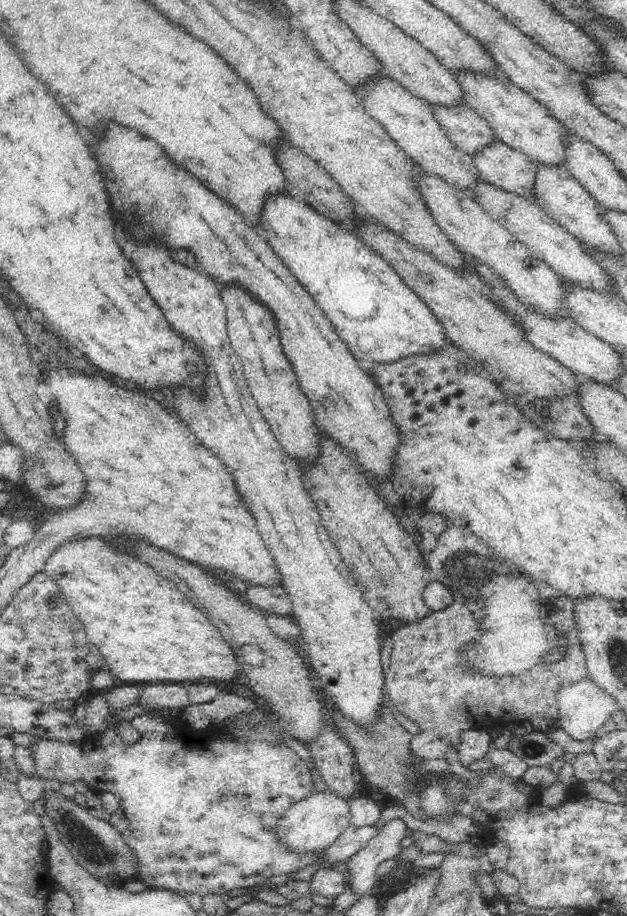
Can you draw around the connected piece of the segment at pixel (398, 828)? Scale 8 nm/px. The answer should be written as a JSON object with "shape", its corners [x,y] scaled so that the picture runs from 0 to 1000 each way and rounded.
{"shape":[[[640,894],[622,895],[577,928],[552,939],[557,954],[553,967],[565,972],[571,980],[592,976],[603,964],[600,947],[641,928],[638,918],[649,913],[648,908],[648,900]]]}

